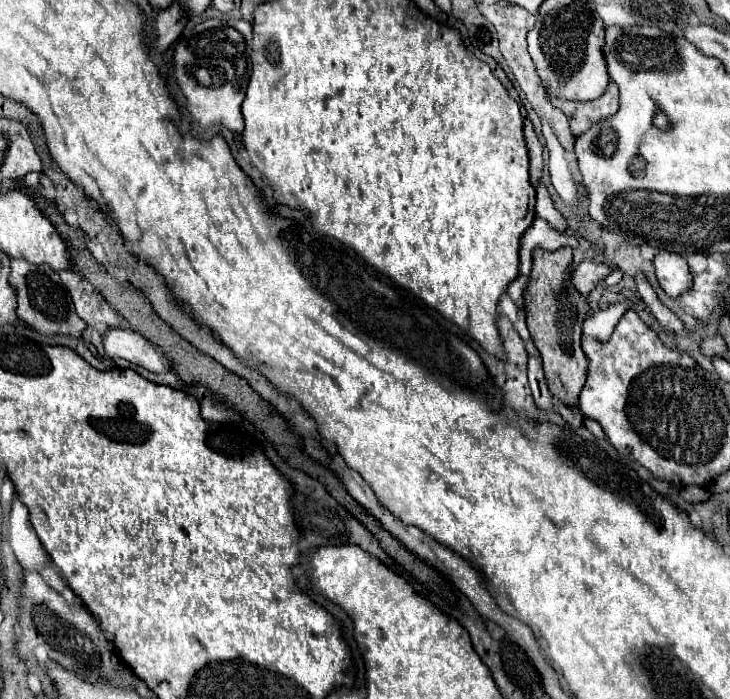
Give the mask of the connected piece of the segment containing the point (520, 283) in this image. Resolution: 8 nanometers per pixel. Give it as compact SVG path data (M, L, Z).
M519 274L519 276L509 284L509 288L507 288L507 294L515 300L515 304L517 304L521 310L525 310L525 298L523 298L523 294L525 294L527 284L529 284L529 278L525 278L523 274Z

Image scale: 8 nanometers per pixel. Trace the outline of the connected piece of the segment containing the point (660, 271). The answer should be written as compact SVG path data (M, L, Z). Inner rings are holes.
M661 250L655 256L653 266L655 266L659 286L665 290L667 296L677 298L691 286L691 272L683 256Z

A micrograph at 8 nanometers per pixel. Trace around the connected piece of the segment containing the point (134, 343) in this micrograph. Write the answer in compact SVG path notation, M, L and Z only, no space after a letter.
M111 328L103 336L103 344L107 350L107 356L123 358L131 362L133 366L145 368L155 374L163 374L171 370L171 362L163 354L159 346L143 338L135 330L121 330L121 328Z

